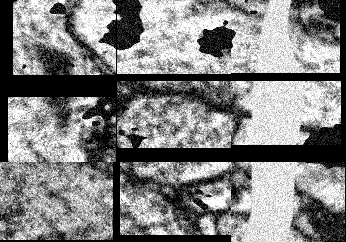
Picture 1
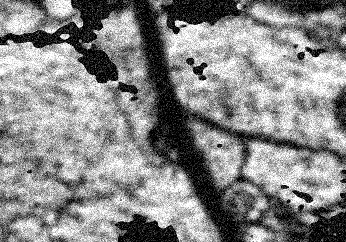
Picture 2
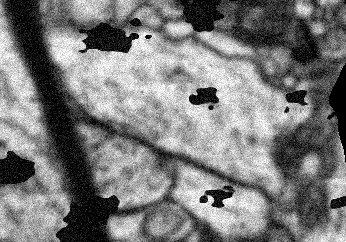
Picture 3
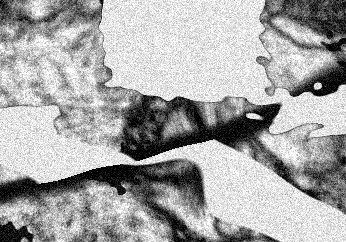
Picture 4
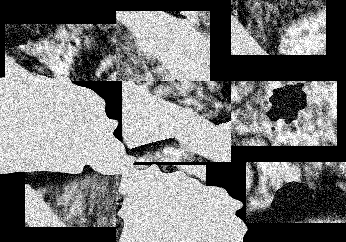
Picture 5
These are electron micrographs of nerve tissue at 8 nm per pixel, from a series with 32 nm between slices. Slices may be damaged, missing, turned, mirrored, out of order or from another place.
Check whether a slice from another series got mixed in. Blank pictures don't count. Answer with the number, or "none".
5

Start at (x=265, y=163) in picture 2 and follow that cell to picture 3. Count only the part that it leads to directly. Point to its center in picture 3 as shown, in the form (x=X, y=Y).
(x=234, y=210)

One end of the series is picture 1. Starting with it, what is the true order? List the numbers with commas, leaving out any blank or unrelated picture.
1, 2, 3, 4

